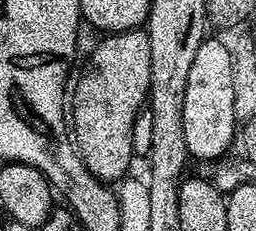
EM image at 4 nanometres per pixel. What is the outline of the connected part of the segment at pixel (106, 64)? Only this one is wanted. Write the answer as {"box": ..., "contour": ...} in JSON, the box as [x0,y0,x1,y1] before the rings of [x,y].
{"box":[70,30,150,185],"contour":[[[147,30],[113,31],[105,34],[104,39],[92,51],[84,76],[76,83],[76,92],[70,95],[70,127],[74,132],[74,142],[86,169],[94,178],[105,185],[123,180],[128,166],[134,162],[132,138],[134,123],[140,112],[145,110],[150,89],[150,37]]]}

